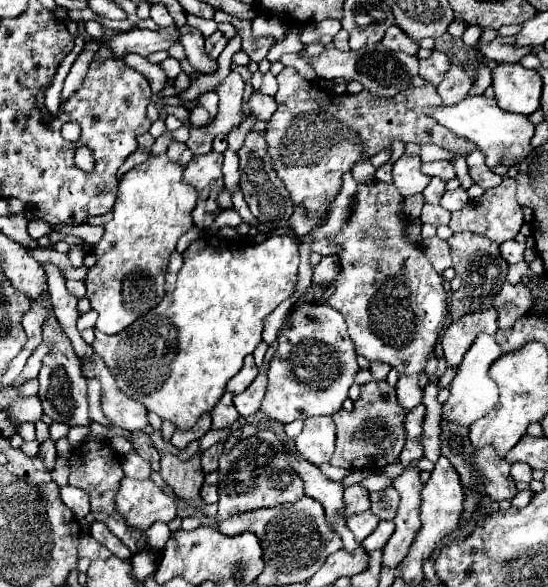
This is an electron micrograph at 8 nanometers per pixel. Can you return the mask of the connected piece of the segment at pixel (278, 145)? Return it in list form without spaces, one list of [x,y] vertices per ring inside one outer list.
[[[285,67],[277,75],[277,83],[277,111],[265,129],[267,145],[271,149],[277,175],[285,183],[291,201],[303,205],[313,213],[313,217],[327,209],[327,197],[323,197],[323,193],[331,193],[331,197],[335,197],[341,189],[341,175],[351,171],[357,161],[369,159],[373,153],[387,149],[391,139],[401,139],[403,143],[413,141],[419,145],[431,141],[449,151],[465,153],[475,149],[475,145],[453,137],[449,129],[443,129],[423,113],[423,105],[441,105],[441,97],[431,83],[411,87],[389,99],[371,99],[367,93],[349,95],[347,99],[345,95],[329,93],[317,83],[307,81],[293,67]]]

